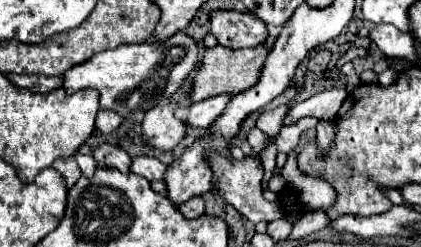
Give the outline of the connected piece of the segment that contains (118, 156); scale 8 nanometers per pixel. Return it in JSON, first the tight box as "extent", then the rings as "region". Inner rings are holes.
{"extent":[93,142,131,174],"region":[[[105,142],[105,144],[97,146],[95,152],[93,152],[93,158],[95,158],[97,166],[115,168],[115,170],[119,170],[119,172],[123,172],[123,174],[129,172],[131,158],[129,158],[129,154],[127,154],[123,148],[119,148],[119,146],[115,146],[115,144],[107,144],[107,142]]]}

